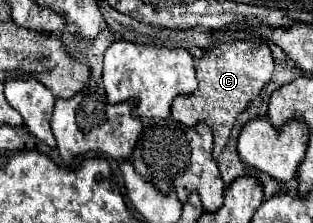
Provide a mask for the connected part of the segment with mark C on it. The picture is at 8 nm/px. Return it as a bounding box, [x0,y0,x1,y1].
[171,38,273,158]

